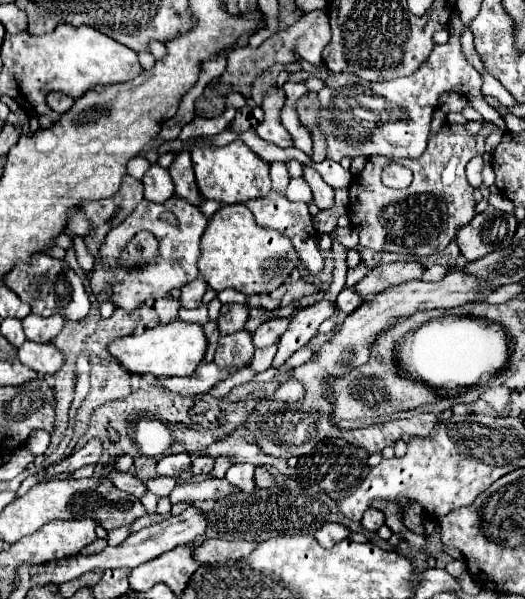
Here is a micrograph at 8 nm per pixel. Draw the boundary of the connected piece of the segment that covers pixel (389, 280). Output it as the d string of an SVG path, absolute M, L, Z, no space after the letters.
M402 261L402 263L384 263L368 271L368 275L354 287L356 293L364 299L372 299L392 285L400 285L404 281L422 279L424 265L418 261Z

